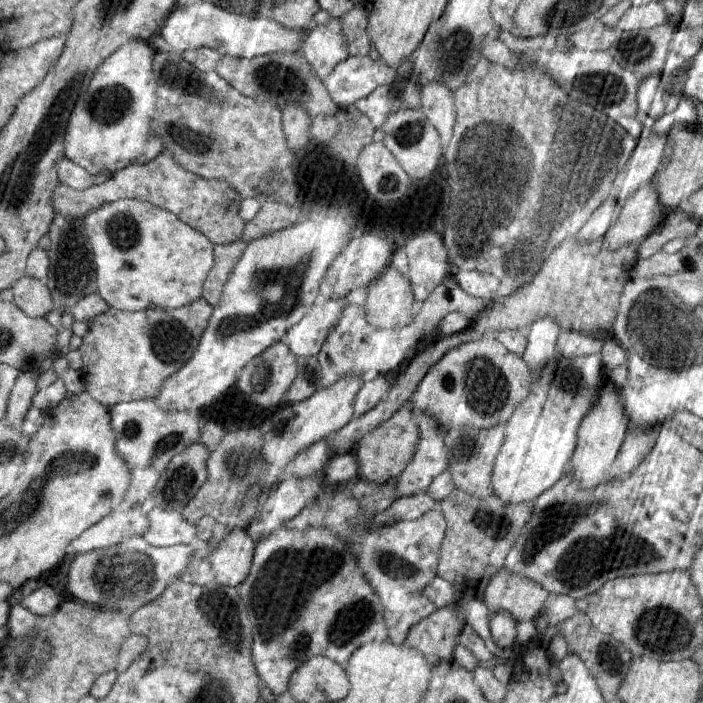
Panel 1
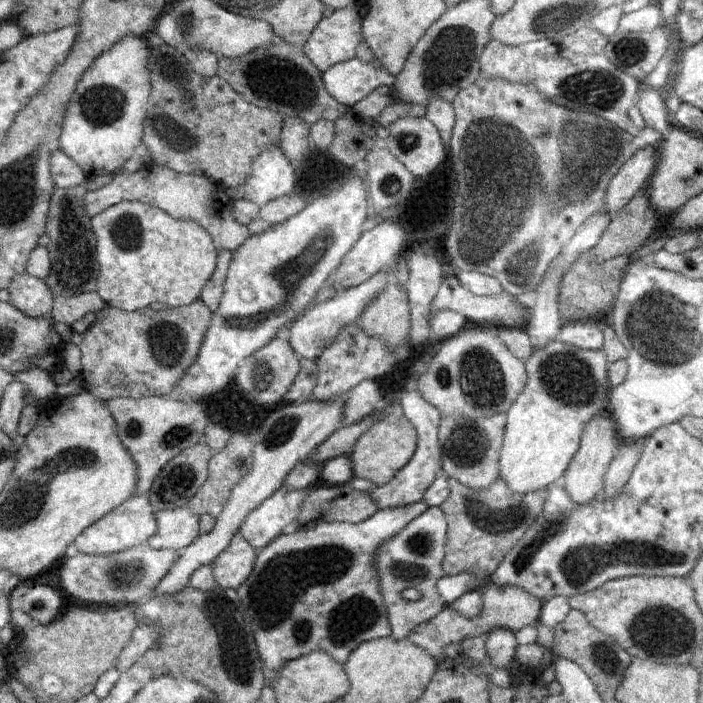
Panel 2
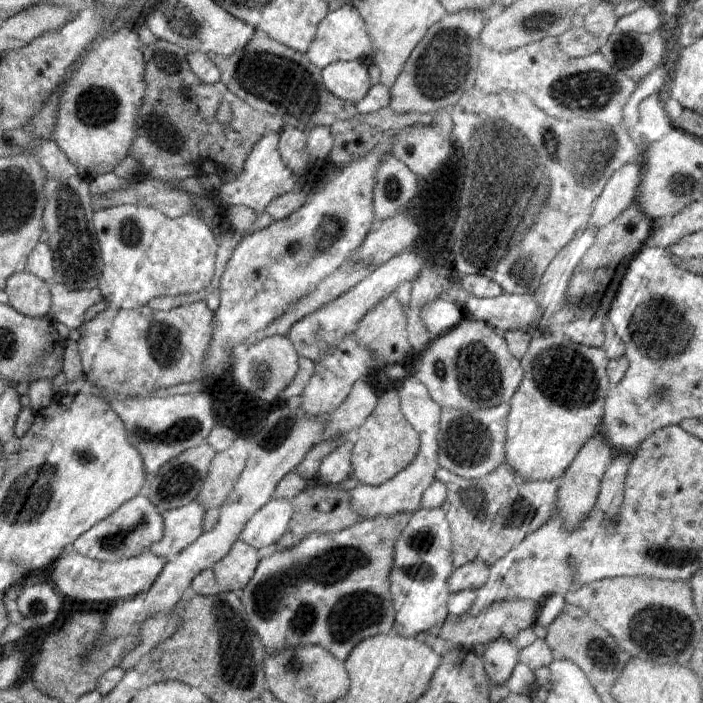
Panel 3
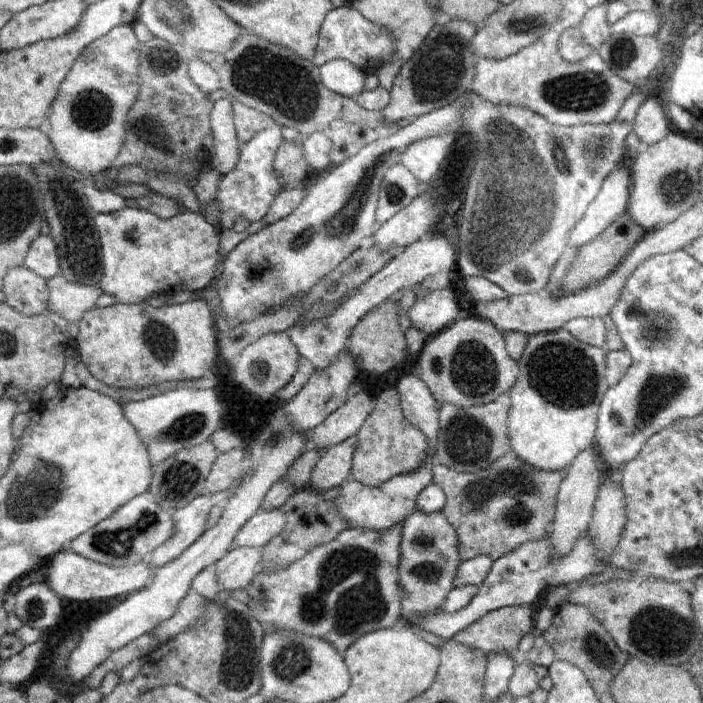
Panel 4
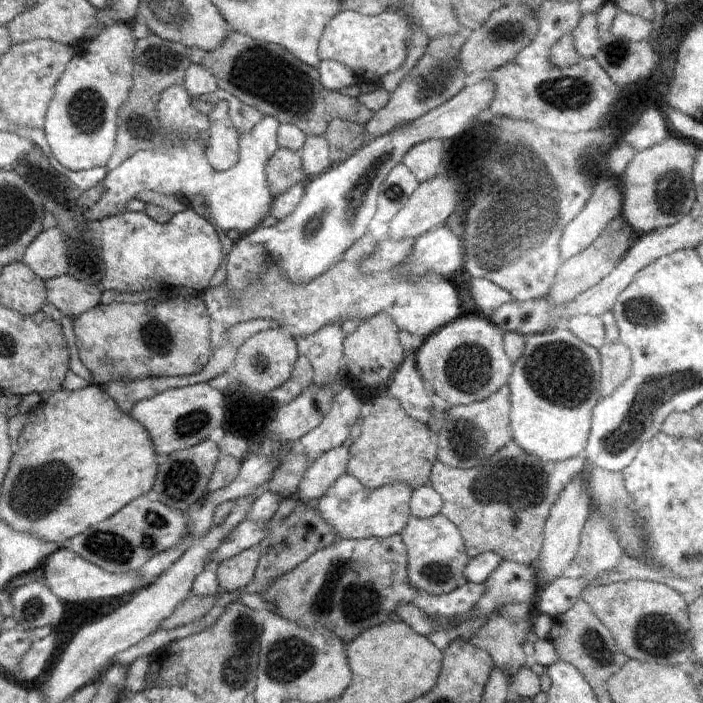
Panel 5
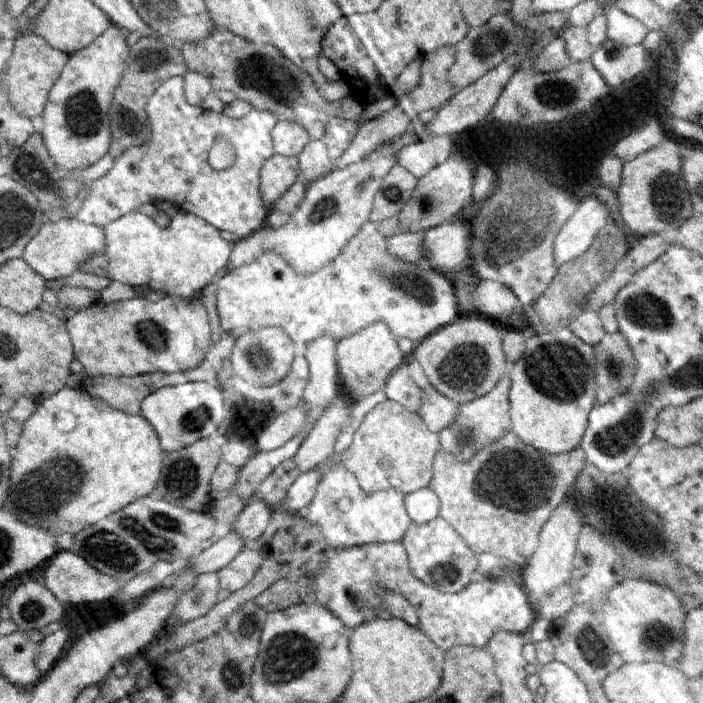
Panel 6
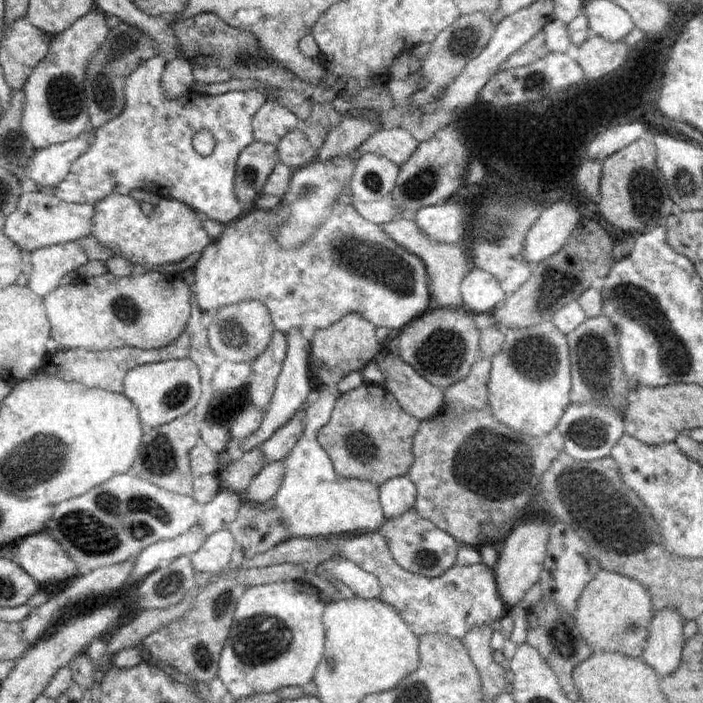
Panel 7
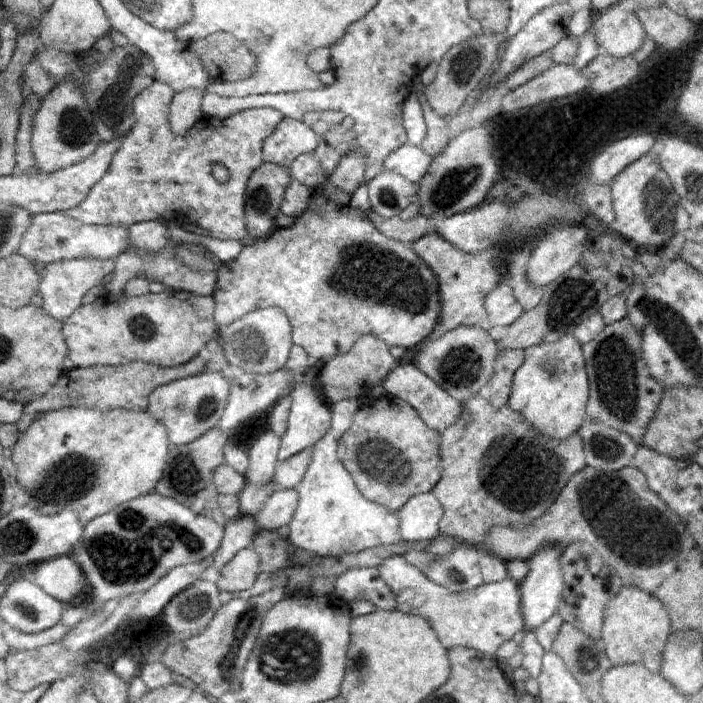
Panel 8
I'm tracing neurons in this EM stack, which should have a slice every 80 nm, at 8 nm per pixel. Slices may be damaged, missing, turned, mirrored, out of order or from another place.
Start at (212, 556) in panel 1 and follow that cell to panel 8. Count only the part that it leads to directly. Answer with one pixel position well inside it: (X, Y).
(240, 574)

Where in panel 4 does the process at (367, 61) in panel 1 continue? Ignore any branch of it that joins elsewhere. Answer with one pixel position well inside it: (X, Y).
(342, 77)

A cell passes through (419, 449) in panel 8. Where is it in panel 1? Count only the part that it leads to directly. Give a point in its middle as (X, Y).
(382, 455)

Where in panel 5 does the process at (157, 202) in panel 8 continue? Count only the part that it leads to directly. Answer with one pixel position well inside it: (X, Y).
(238, 199)

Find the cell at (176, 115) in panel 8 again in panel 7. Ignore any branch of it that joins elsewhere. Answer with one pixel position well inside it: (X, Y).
(177, 79)

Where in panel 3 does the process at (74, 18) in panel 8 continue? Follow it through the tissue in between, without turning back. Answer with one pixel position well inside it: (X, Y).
(14, 33)

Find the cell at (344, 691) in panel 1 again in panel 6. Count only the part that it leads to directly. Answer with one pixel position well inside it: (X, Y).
(304, 656)

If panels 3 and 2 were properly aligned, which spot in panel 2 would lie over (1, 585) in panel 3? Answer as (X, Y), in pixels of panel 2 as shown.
(1, 585)

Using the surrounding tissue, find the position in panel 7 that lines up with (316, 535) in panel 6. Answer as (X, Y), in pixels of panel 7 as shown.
(292, 518)

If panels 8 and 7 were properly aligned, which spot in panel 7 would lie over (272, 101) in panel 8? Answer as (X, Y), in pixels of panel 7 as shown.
(257, 83)

